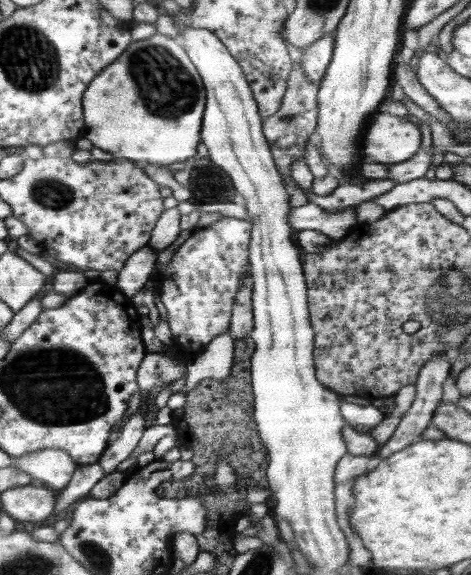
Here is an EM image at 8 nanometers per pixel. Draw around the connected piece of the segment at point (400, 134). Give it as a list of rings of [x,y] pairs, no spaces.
[[[380,111],[365,129],[362,153],[373,162],[401,163],[413,157],[419,145],[421,131],[413,123]]]

